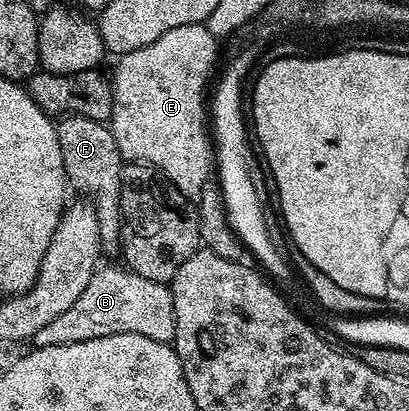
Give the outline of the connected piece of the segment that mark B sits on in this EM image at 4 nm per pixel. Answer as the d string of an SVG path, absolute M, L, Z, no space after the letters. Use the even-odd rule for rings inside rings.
M98 268L93 274L91 283L87 283L83 295L63 311L53 322L47 323L43 331L34 335L32 344L66 345L79 343L87 339L95 339L103 335L147 335L147 339L172 342L175 331L175 315L173 314L173 294L168 284L151 279L143 279L143 275L130 273L128 268Z

